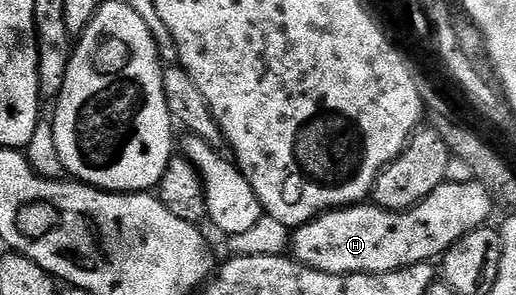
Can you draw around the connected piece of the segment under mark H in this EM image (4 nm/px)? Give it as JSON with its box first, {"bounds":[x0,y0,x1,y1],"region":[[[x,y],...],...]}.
{"bounds":[291,180,495,274],"region":[[[474,180],[472,182],[444,182],[439,188],[435,188],[435,192],[431,192],[422,202],[415,204],[410,210],[384,210],[372,204],[358,204],[343,206],[339,210],[326,210],[324,214],[317,215],[307,224],[296,227],[292,231],[291,257],[294,261],[303,263],[307,268],[315,268],[319,272],[327,272],[328,274],[386,274],[387,272],[395,272],[420,262],[432,263],[434,260],[440,259],[441,255],[446,254],[463,236],[482,229],[488,223],[485,221],[492,216],[493,209],[495,209],[495,203],[493,197],[489,195],[489,190],[481,182]]]}

